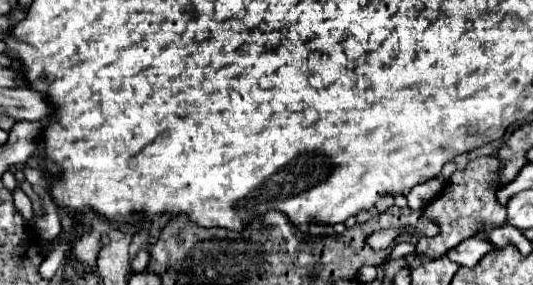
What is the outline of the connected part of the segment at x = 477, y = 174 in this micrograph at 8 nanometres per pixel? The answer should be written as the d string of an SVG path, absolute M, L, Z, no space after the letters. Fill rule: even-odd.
M494 154L490 156L478 156L468 162L466 170L454 172L442 194L424 208L424 218L432 220L440 232L434 238L420 238L416 244L418 258L430 258L436 260L442 254L446 254L450 248L458 246L462 240L478 234L480 230L488 230L492 226L506 224L506 206L502 206L496 200L496 192L502 188L500 174L502 174L502 160Z

